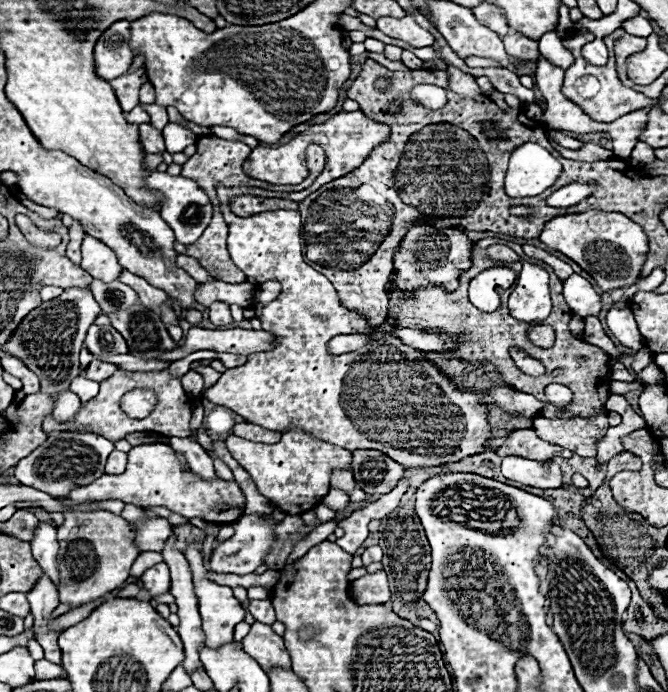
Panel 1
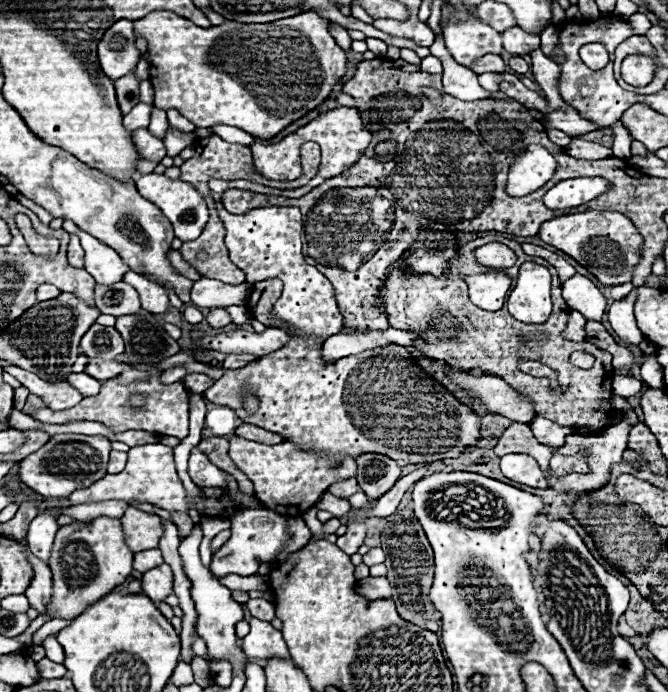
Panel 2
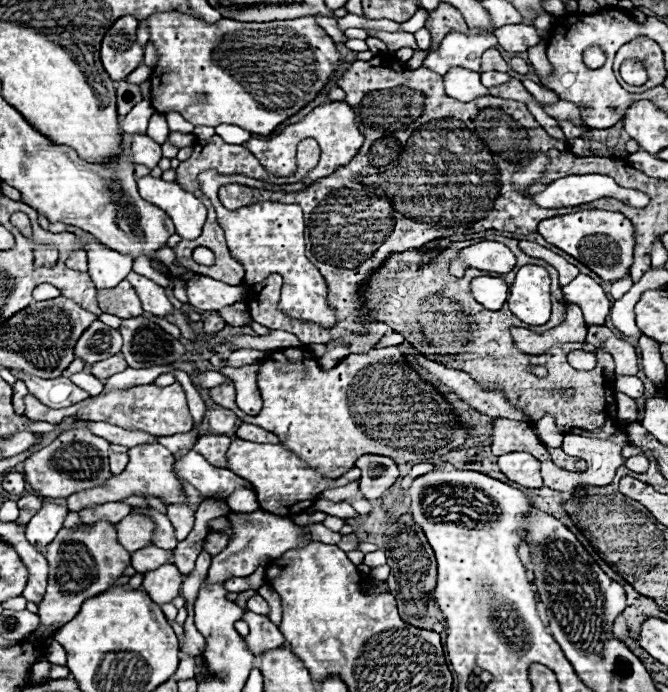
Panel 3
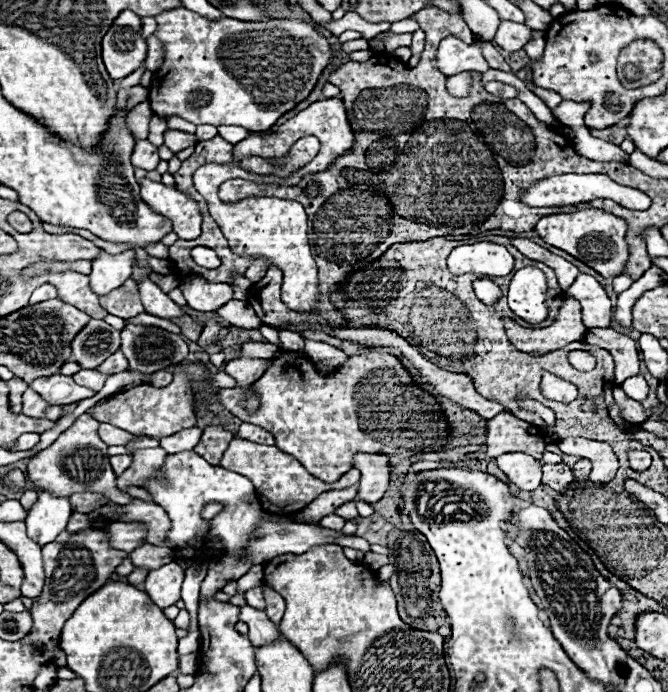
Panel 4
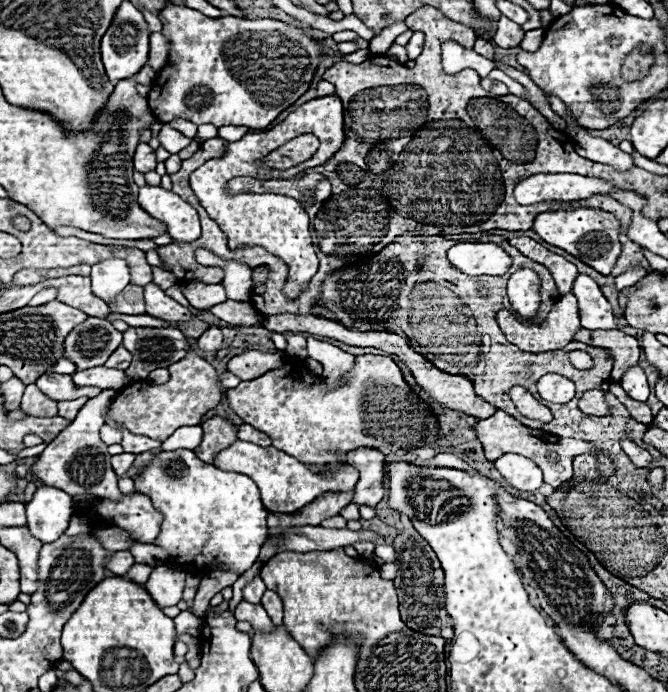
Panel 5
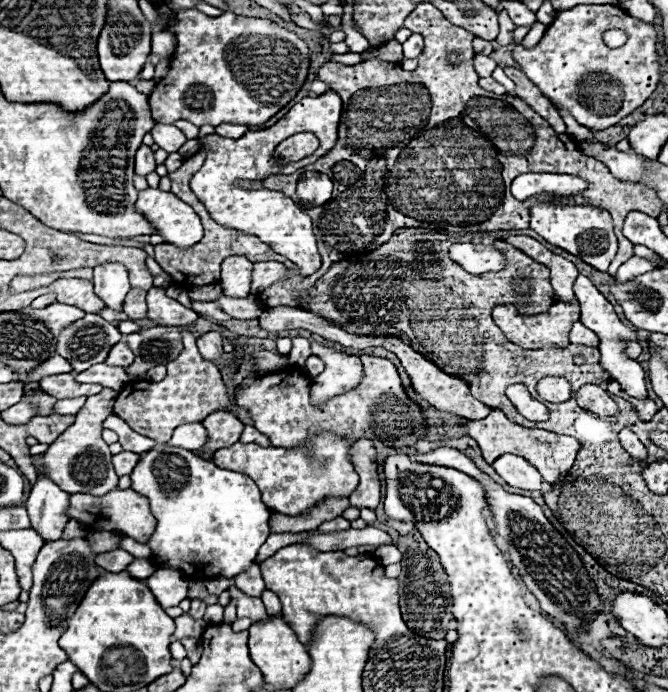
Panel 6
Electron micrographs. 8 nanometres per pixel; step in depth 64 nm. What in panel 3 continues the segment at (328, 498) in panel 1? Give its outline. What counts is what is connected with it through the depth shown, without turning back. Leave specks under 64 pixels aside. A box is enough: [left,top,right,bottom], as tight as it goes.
[316,500,358,518]

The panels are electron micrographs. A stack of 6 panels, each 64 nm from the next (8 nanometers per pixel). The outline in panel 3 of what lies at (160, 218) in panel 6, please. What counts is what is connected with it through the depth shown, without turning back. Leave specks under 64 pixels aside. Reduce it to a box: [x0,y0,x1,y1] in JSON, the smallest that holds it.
[138,176,206,240]

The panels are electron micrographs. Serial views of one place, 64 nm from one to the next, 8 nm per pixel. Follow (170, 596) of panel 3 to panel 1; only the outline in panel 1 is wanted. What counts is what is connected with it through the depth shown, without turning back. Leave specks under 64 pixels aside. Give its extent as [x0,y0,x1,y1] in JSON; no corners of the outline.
[140,562,170,596]

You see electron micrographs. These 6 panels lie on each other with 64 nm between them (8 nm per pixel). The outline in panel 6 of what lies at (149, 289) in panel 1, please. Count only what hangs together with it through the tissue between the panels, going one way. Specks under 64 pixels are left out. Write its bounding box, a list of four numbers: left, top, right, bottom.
[148,288,198,326]

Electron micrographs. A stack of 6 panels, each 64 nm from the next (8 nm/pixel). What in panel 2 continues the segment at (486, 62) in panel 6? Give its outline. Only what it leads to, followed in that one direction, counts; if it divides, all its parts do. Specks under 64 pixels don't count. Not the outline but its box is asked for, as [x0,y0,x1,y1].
[420,10,502,74]

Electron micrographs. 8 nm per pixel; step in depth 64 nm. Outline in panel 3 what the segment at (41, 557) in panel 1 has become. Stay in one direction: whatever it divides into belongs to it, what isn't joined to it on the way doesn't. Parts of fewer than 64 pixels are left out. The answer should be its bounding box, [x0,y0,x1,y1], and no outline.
[26,498,70,552]

